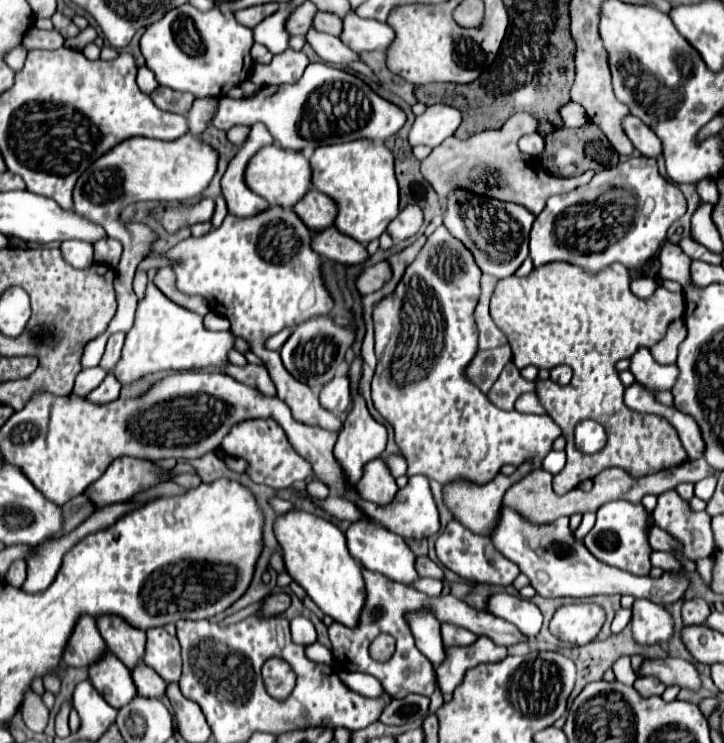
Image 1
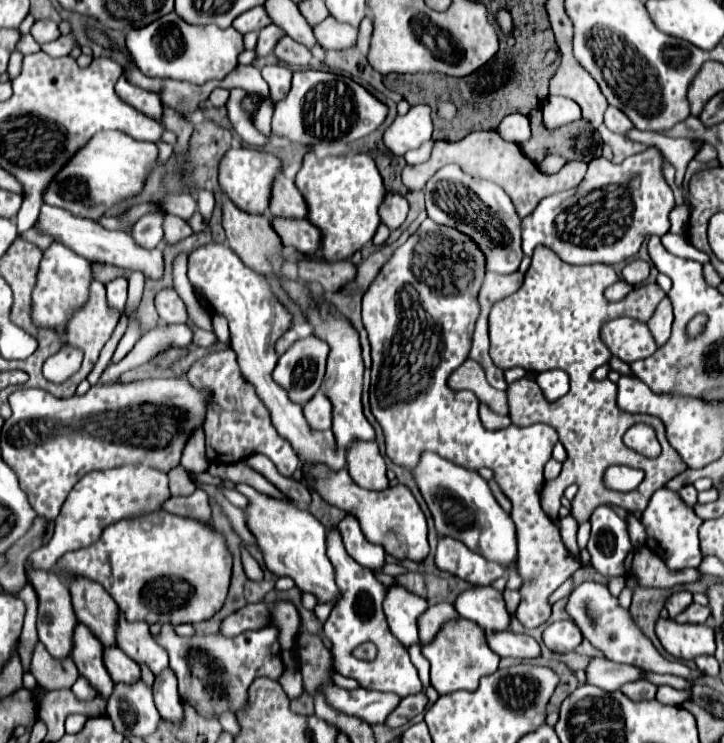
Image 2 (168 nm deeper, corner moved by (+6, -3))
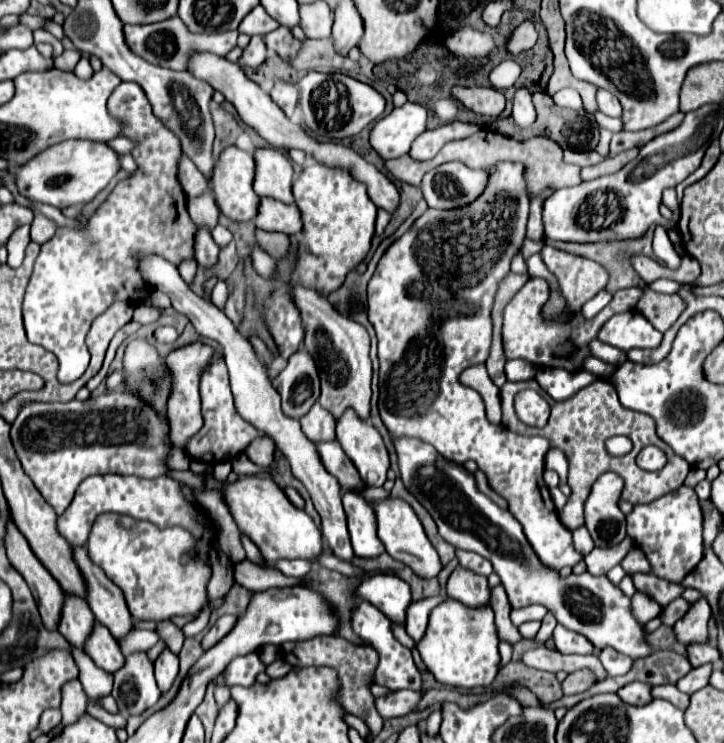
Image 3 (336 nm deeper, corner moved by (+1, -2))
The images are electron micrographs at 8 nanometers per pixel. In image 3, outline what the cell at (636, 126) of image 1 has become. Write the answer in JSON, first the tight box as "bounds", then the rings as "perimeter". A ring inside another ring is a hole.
{"bounds":[596,88,622,118],"perimeter":[[[596,88],[596,102],[598,102],[598,110],[604,112],[606,116],[620,118],[622,106],[620,106],[618,98],[612,92],[606,92],[604,88]]]}

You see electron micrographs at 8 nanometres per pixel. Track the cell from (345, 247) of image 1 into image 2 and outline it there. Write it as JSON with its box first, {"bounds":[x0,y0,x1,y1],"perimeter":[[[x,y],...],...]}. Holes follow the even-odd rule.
{"bounds":[273,219,321,257],"perimeter":[[[273,219],[273,227],[285,245],[295,247],[299,253],[313,257],[321,249],[321,231],[307,219]]]}

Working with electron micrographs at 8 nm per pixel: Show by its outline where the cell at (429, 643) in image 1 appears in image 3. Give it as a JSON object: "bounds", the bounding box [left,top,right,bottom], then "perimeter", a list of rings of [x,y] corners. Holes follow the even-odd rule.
{"bounds":[356,574,412,624],"perimeter":[[[372,574],[370,578],[364,578],[356,596],[370,600],[370,604],[384,612],[392,622],[400,624],[404,624],[406,608],[412,602],[410,586],[392,574]]]}

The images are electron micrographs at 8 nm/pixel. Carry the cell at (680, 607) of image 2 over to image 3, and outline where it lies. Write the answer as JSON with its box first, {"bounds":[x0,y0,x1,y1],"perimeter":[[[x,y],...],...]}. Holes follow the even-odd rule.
{"bounds":[632,574,682,608],"perimeter":[[[634,574],[632,576],[634,580],[634,586],[640,590],[640,592],[646,592],[650,598],[654,598],[662,608],[666,604],[670,604],[674,598],[678,598],[682,594],[682,586],[680,584],[674,584],[674,582],[668,582],[668,580],[662,580],[654,574]]]}

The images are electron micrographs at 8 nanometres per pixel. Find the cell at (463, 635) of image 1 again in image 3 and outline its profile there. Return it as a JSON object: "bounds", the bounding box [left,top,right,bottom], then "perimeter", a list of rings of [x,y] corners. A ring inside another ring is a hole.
{"bounds":[406,596,446,642],"perimeter":[[[434,596],[434,598],[410,602],[410,608],[406,610],[406,632],[412,640],[418,642],[424,636],[428,626],[428,614],[442,600],[446,600],[446,596]]]}

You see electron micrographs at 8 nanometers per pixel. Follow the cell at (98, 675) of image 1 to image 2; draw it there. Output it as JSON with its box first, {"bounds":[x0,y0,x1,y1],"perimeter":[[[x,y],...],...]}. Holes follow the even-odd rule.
{"bounds":[71,623,115,701],"perimeter":[[[81,623],[75,629],[71,657],[73,657],[79,673],[85,679],[89,679],[89,683],[97,691],[97,695],[107,701],[111,697],[111,693],[113,693],[115,683],[109,677],[109,673],[105,669],[105,663],[103,663],[103,645]]]}

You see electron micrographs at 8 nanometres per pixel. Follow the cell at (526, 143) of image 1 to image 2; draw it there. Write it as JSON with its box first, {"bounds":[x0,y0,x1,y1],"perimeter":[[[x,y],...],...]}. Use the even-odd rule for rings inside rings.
{"bounds":[497,115,531,145],"perimeter":[[[509,115],[501,121],[501,125],[497,127],[497,133],[507,139],[507,141],[513,141],[517,145],[521,145],[525,139],[531,137],[531,131],[529,131],[529,117],[525,115]]]}

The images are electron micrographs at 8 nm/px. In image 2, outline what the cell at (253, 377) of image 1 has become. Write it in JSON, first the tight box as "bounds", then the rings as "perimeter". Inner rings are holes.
{"bounds":[187,349,299,477],"perimeter":[[[233,349],[217,351],[203,357],[191,367],[187,377],[195,387],[211,389],[211,399],[209,399],[207,419],[205,419],[207,457],[211,463],[237,463],[243,459],[243,455],[261,453],[261,455],[267,455],[277,465],[283,477],[293,477],[293,473],[299,467],[297,453],[293,451],[289,441],[283,441],[277,429],[273,429],[269,409],[265,409],[253,385],[245,381]]]}

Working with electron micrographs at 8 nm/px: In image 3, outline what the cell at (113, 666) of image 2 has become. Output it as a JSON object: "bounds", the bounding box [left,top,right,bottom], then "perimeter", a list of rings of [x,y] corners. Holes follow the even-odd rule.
{"bounds":[86,622,124,674],"perimeter":[[[98,622],[94,624],[94,632],[90,634],[90,640],[86,640],[86,650],[88,650],[86,654],[94,660],[94,664],[98,664],[98,668],[110,674],[124,666],[124,656],[118,648],[118,642]]]}

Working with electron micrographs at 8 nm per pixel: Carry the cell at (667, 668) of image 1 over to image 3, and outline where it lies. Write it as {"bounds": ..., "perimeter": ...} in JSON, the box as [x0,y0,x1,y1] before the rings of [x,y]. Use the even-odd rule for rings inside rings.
{"bounds":[562,670,594,694],"perimeter":[[[586,670],[582,672],[572,672],[566,676],[566,680],[562,682],[562,692],[564,694],[578,694],[578,692],[584,692],[588,690],[590,686],[594,684],[594,676]]]}

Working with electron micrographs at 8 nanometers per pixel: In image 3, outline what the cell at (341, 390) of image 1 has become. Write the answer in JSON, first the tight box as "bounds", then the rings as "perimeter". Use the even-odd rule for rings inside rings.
{"bounds":[300,402,336,444],"perimeter":[[[318,402],[310,408],[310,412],[306,416],[300,418],[300,426],[302,426],[302,432],[306,434],[306,438],[314,444],[334,440],[336,420]]]}

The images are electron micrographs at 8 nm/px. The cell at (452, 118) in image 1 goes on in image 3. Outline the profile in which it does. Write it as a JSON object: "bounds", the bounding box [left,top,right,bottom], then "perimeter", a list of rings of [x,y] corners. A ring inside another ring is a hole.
{"bounds":[370,102,426,158],"perimeter":[[[406,102],[400,108],[394,108],[388,116],[380,118],[372,132],[370,144],[384,158],[398,158],[408,154],[410,144],[416,136],[426,130],[426,108],[420,104]]]}

